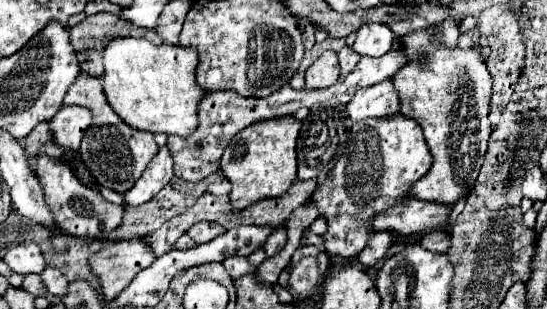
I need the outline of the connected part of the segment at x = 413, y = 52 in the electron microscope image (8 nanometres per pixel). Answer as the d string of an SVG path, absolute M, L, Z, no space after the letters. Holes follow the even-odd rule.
M427 27L419 29L413 33L407 33L401 39L401 51L407 57L405 67L401 67L393 75L393 85L397 93L401 95L401 109L405 117L415 119L421 129L423 137L429 145L429 151L433 155L433 167L429 175L419 179L413 185L413 197L425 199L425 201L437 201L445 205L453 205L459 201L459 197L475 185L475 179L479 175L485 151L487 151L487 141L491 135L491 123L487 119L489 115L489 99L491 99L491 75L485 67L485 57L481 55L481 47L469 47L469 49L459 49L459 47L447 47L443 43L433 43L433 33L437 27ZM421 59L427 59L425 67L419 67Z

